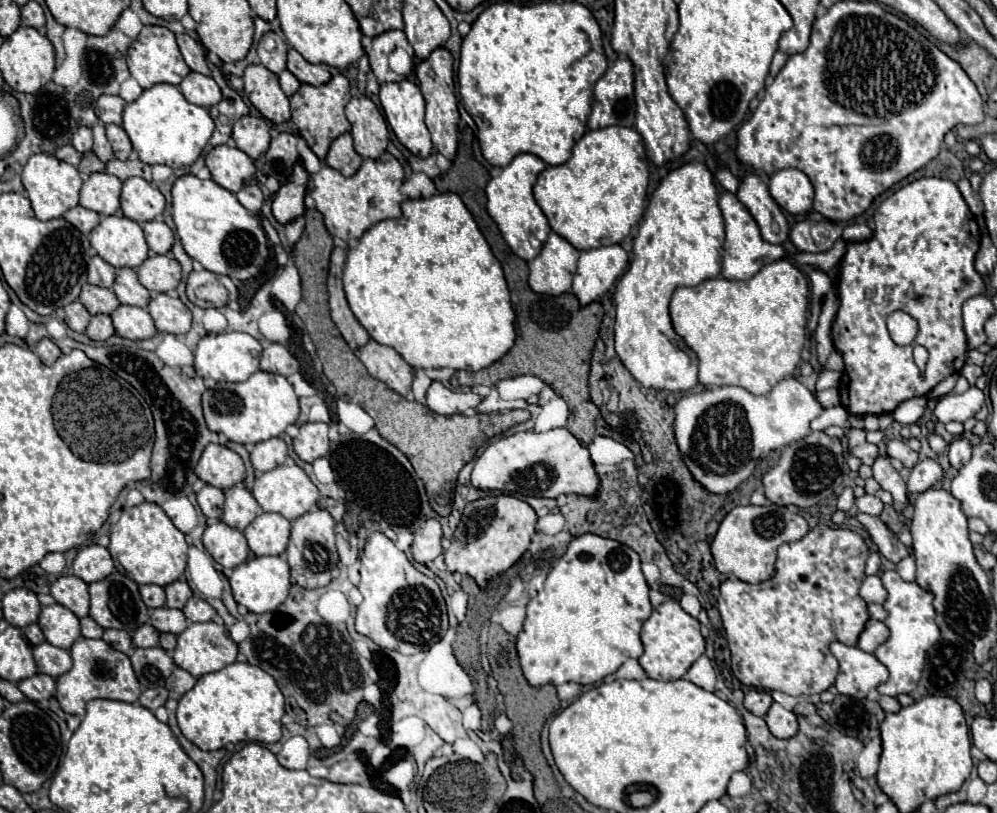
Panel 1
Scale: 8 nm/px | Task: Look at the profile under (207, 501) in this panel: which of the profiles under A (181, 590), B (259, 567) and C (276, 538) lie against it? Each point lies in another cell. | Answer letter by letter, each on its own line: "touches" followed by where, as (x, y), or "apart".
A: apart
B: apart
C: apart

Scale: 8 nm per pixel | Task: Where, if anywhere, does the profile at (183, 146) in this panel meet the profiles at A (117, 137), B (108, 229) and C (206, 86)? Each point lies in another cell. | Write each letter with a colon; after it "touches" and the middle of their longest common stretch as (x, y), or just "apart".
A: touches (128, 137)
B: apart
C: touches (189, 101)

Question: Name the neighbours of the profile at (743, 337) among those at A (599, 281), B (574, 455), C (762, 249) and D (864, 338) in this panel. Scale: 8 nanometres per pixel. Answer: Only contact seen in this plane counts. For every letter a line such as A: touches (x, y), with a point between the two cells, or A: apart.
A: apart
B: apart
C: touches (754, 274)
D: apart

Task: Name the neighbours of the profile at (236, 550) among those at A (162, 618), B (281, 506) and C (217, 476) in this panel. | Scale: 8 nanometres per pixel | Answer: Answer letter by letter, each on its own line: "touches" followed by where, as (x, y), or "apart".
A: apart
B: apart
C: apart

